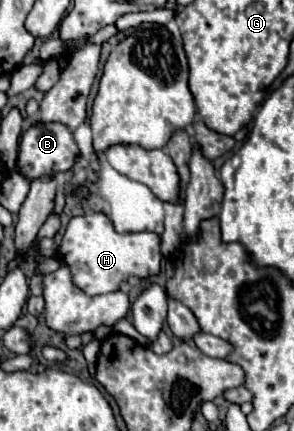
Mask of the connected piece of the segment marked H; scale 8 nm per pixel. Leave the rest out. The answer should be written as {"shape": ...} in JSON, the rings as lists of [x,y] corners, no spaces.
{"shape":[[[100,211],[72,217],[60,239],[56,255],[70,269],[72,283],[86,295],[104,295],[110,291],[118,291],[120,285],[130,277],[148,279],[152,275],[158,275],[162,263],[158,233],[118,233],[112,221]]]}

